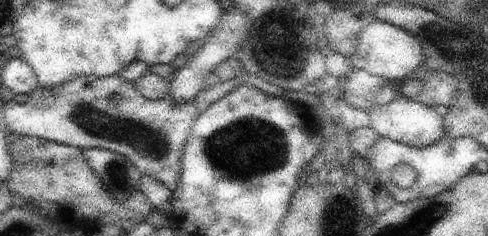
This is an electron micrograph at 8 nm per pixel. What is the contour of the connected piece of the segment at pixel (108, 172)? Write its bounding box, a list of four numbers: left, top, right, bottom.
[82,147,142,202]

